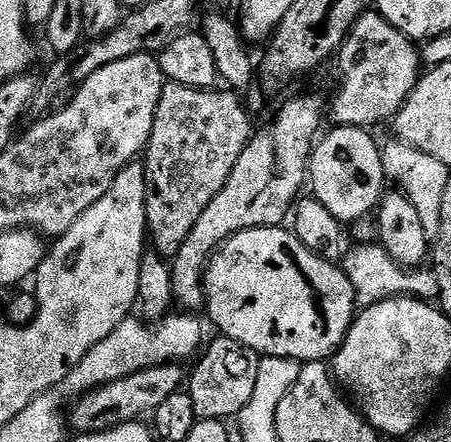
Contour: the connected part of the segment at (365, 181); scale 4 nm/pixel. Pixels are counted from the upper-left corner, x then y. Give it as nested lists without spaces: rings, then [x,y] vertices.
[[[334,126],[330,135],[322,134],[316,140],[312,155],[309,156],[307,179],[313,183],[312,198],[323,201],[331,213],[342,225],[356,225],[366,217],[372,216],[378,210],[379,204],[386,194],[387,176],[381,160],[382,148],[372,139],[370,132],[364,127]]]

